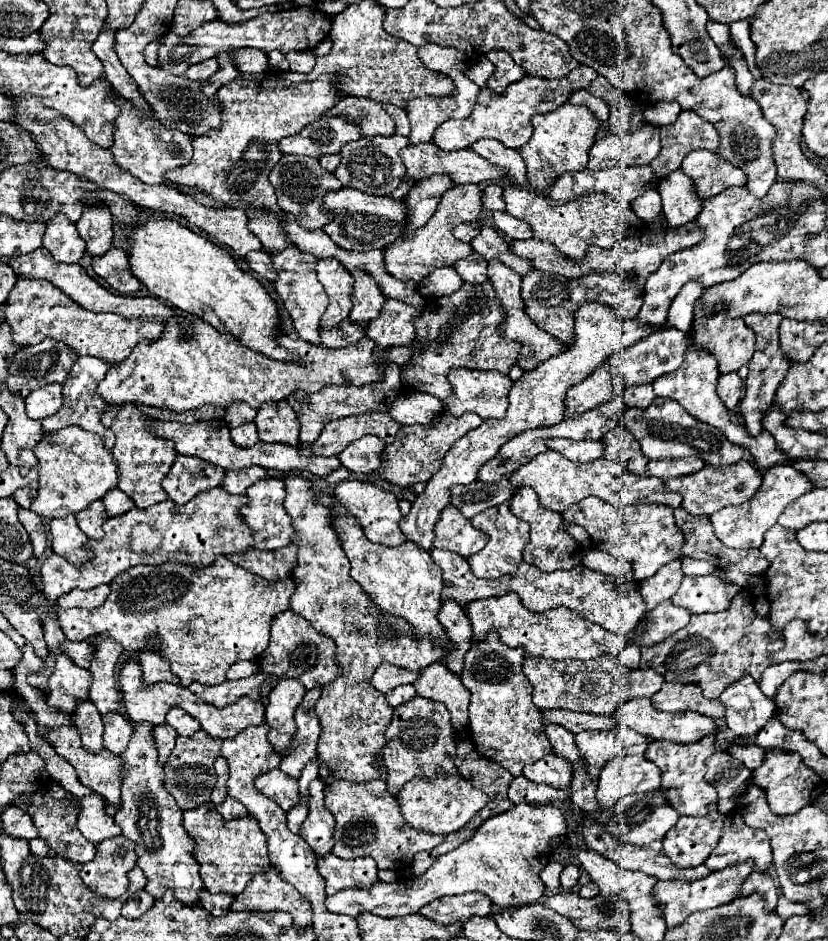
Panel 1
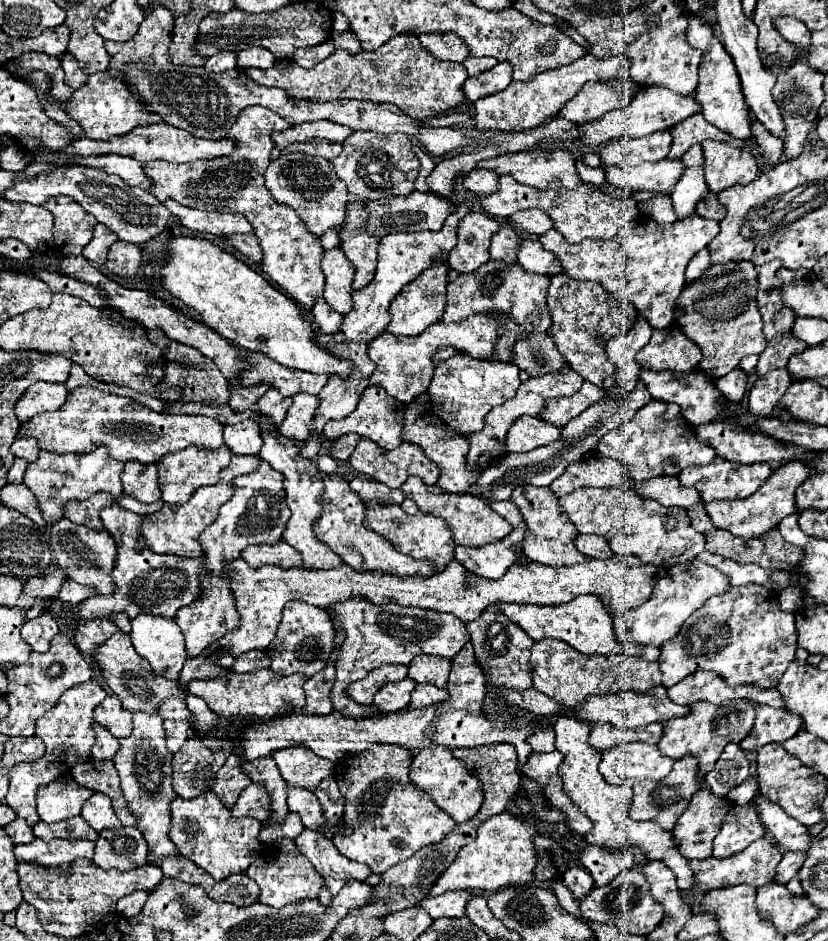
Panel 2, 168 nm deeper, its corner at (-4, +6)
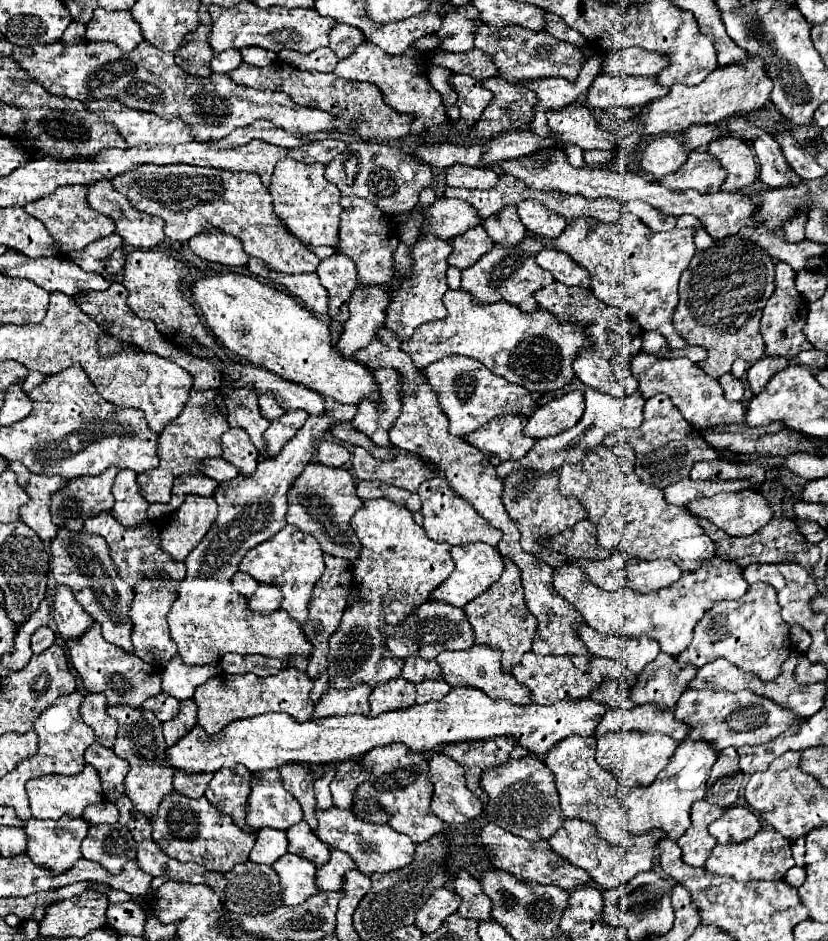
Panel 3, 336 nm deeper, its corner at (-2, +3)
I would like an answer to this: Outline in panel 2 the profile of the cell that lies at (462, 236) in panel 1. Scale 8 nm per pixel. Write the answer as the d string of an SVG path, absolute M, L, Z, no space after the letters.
M468 213L457 228L458 243L448 255L450 269L458 273L472 273L490 261L488 247L500 223L486 213Z

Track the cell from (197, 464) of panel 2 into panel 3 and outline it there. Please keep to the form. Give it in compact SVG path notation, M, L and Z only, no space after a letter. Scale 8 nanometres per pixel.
M190 390L190 398L182 410L182 414L164 428L158 438L158 458L160 464L158 468L152 468L144 474L136 476L136 482L140 486L140 494L150 502L150 504L166 504L170 502L170 490L174 478L180 474L200 474L198 464L204 462L210 456L220 456L220 438L228 430L228 420L226 420L226 406L220 390Z

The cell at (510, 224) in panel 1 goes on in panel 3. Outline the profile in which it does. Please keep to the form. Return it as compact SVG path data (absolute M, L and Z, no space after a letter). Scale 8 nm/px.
M538 200L520 202L518 214L520 214L520 220L526 226L526 230L540 238L550 238L550 240L558 238L566 228L564 216L548 210Z

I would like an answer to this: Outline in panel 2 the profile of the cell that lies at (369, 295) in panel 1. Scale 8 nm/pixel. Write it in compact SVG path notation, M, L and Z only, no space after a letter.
M358 199L348 201L340 249L348 255L348 261L356 267L356 277L352 283L354 289L366 287L376 273L376 255L378 255L380 239L364 231L366 217L368 213L364 211L362 201Z

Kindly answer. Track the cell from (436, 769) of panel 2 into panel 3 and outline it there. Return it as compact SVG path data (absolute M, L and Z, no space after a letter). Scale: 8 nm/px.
M436 752L430 766L434 782L432 812L446 824L464 824L482 814L482 802L466 788L464 770L448 756Z

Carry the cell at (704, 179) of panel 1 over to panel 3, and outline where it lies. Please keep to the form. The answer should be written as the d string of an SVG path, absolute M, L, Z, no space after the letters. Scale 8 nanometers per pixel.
M734 136L716 138L710 142L710 154L718 158L718 162L728 170L728 178L722 186L726 192L736 192L746 188L758 178L756 156L752 154L750 146Z

